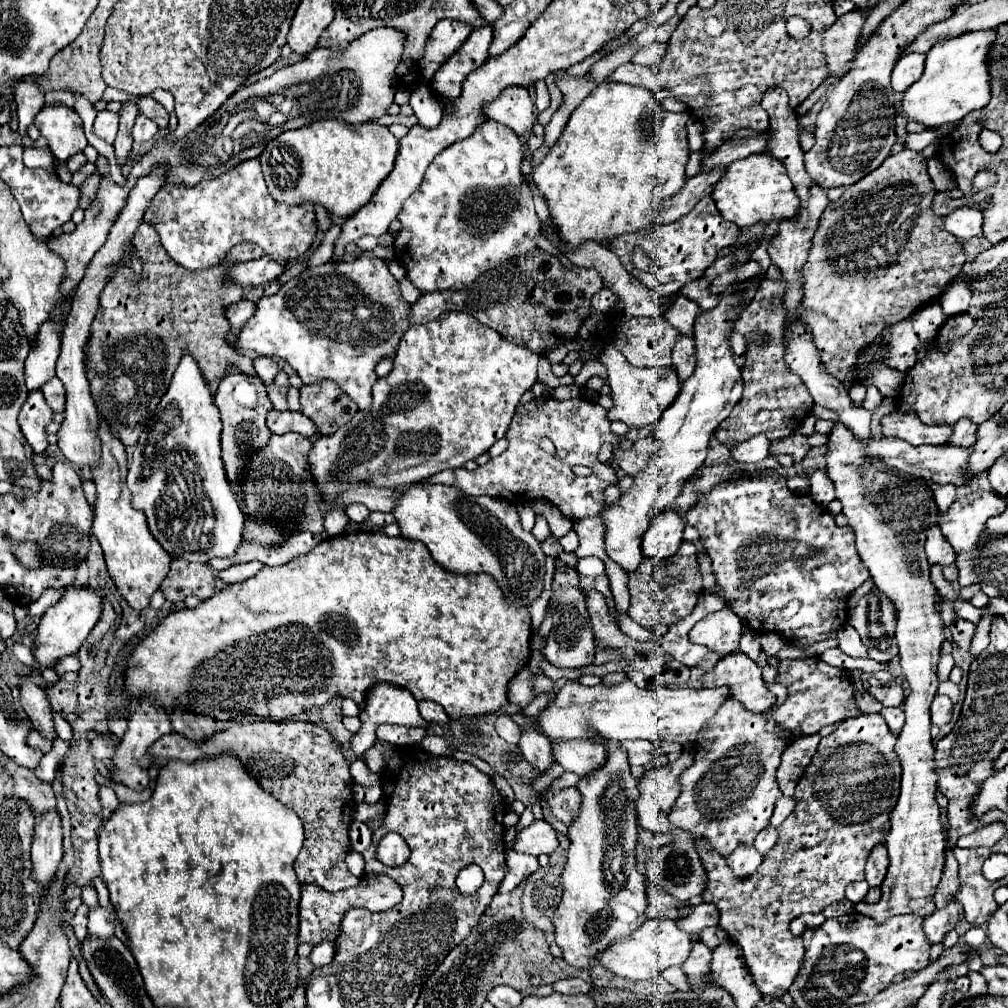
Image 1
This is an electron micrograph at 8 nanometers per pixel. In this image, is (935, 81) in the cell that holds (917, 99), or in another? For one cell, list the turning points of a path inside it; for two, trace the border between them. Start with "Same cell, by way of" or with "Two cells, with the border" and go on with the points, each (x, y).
Same cell, by way of (925, 91)

